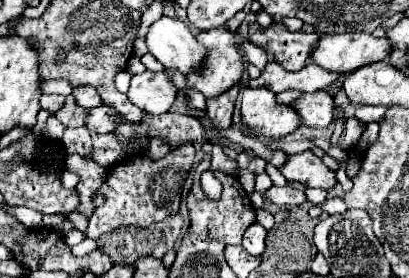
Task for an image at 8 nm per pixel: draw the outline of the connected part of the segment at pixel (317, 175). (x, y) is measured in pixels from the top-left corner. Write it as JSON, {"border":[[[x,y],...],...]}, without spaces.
{"border":[[[303,151],[299,155],[291,155],[287,163],[281,167],[281,173],[287,181],[299,181],[309,187],[321,187],[325,191],[333,189],[337,183],[335,171],[331,171],[321,157],[315,157],[311,151]]]}

